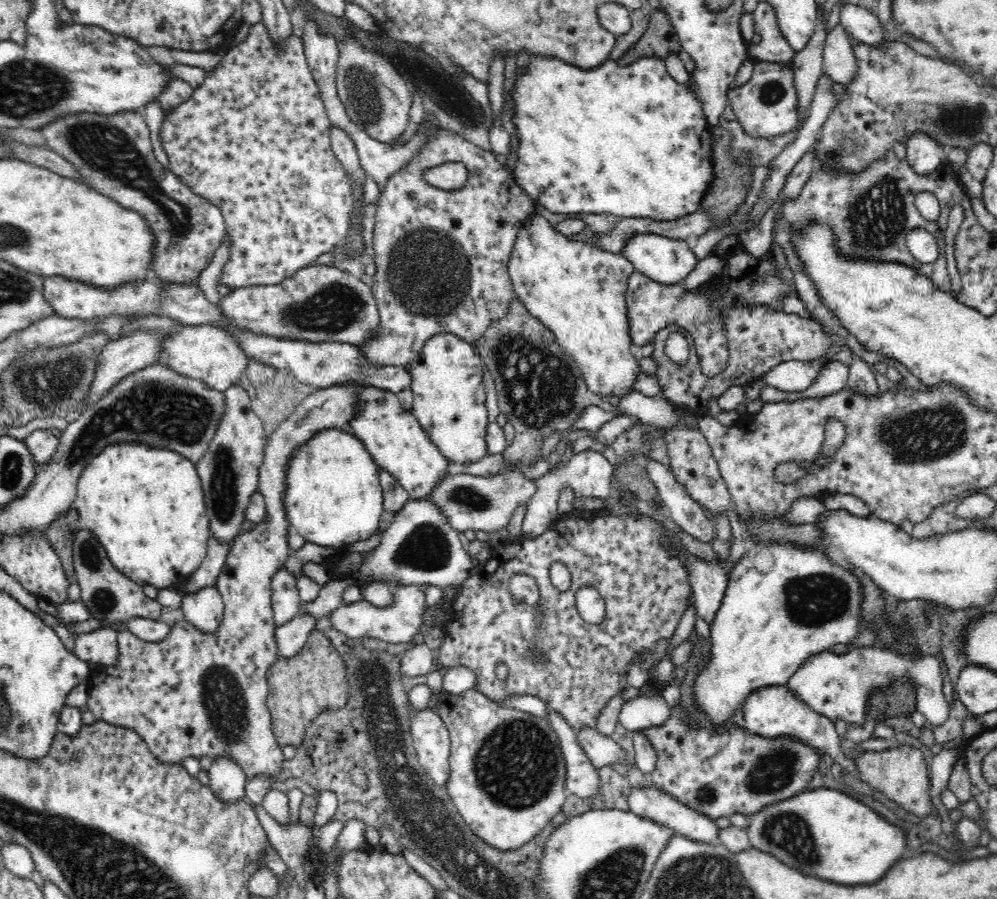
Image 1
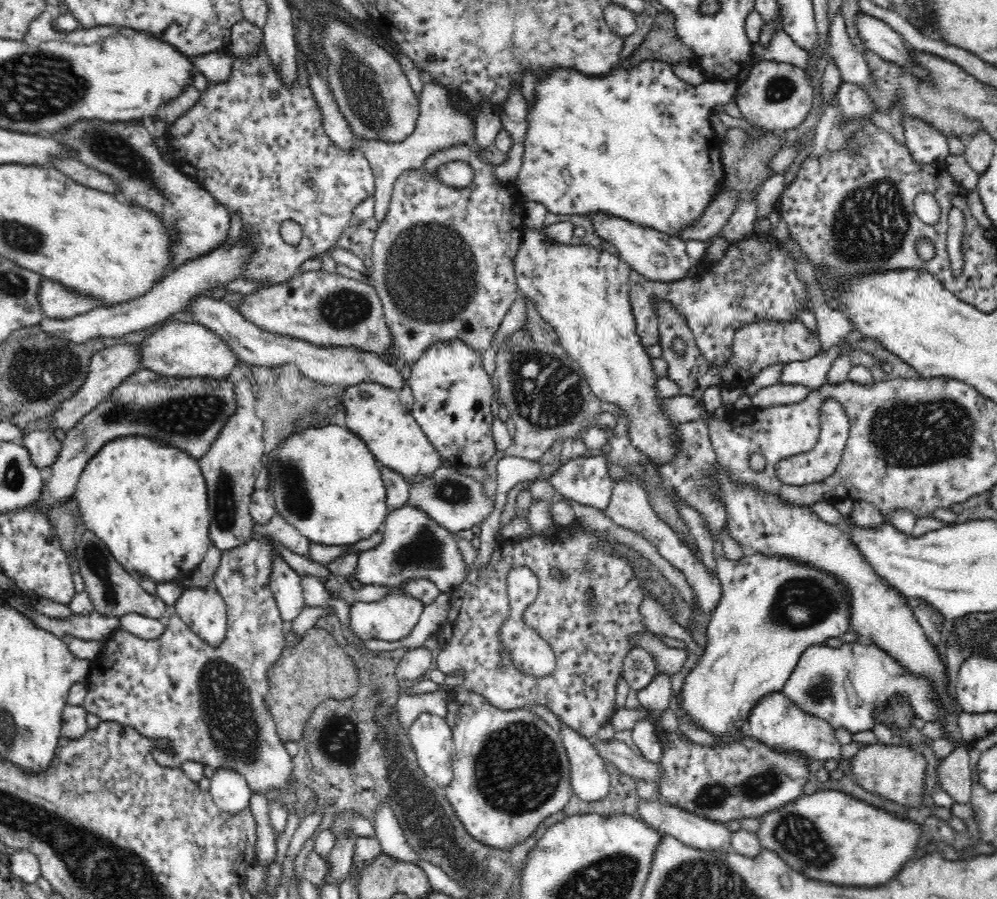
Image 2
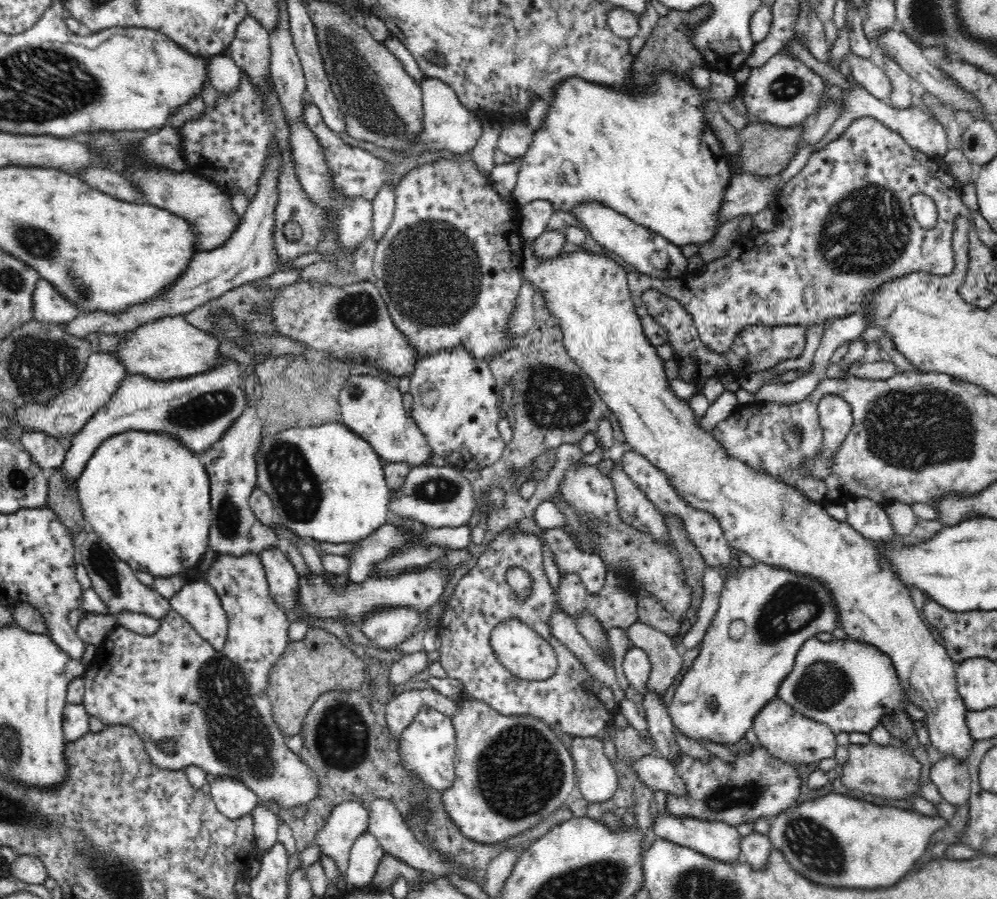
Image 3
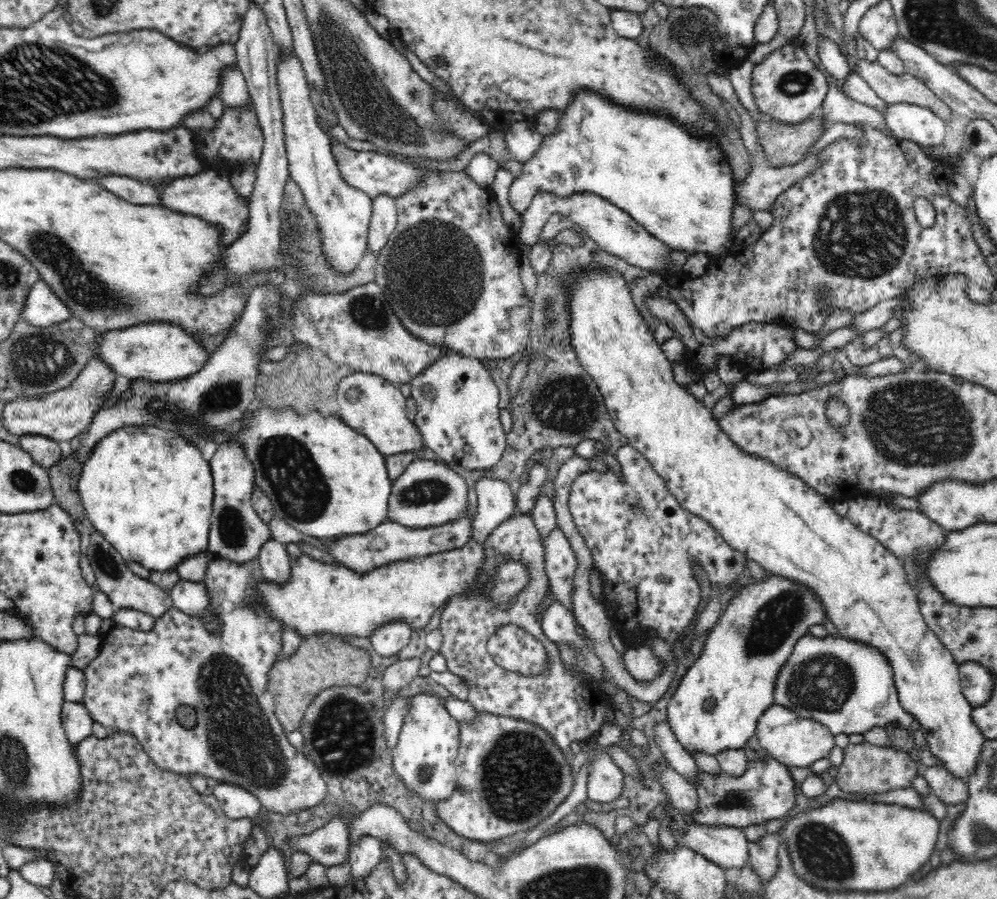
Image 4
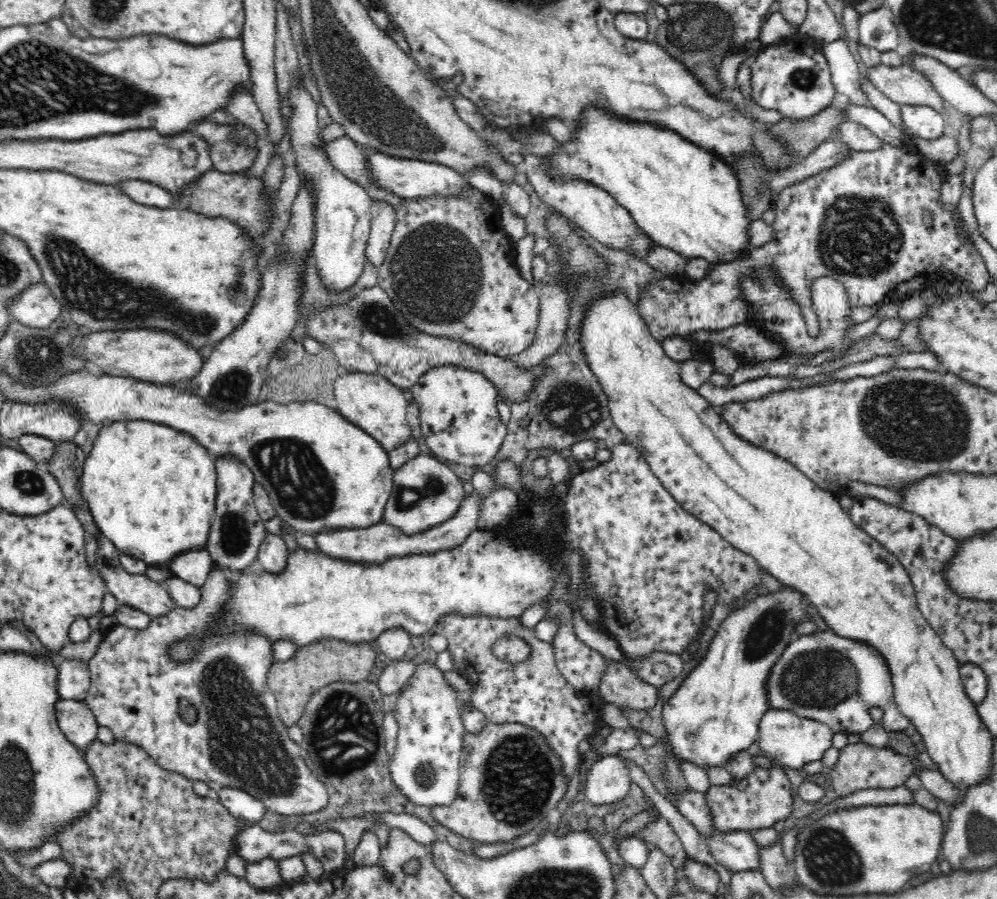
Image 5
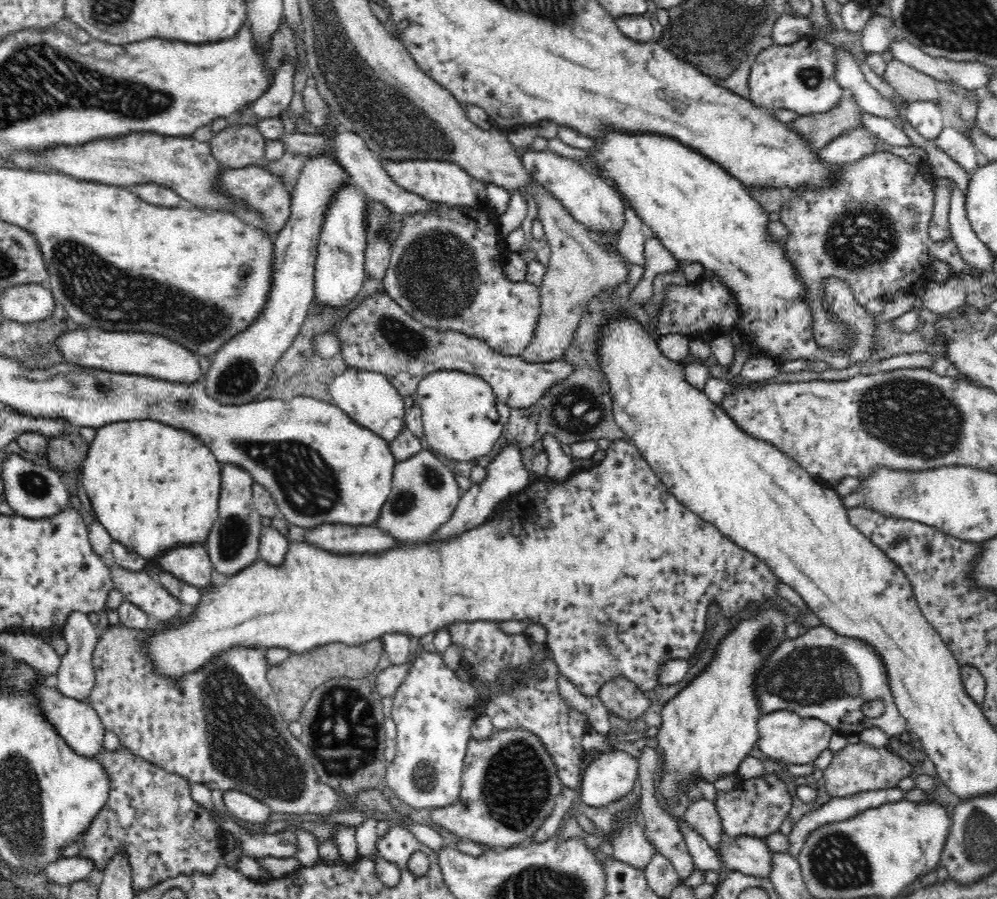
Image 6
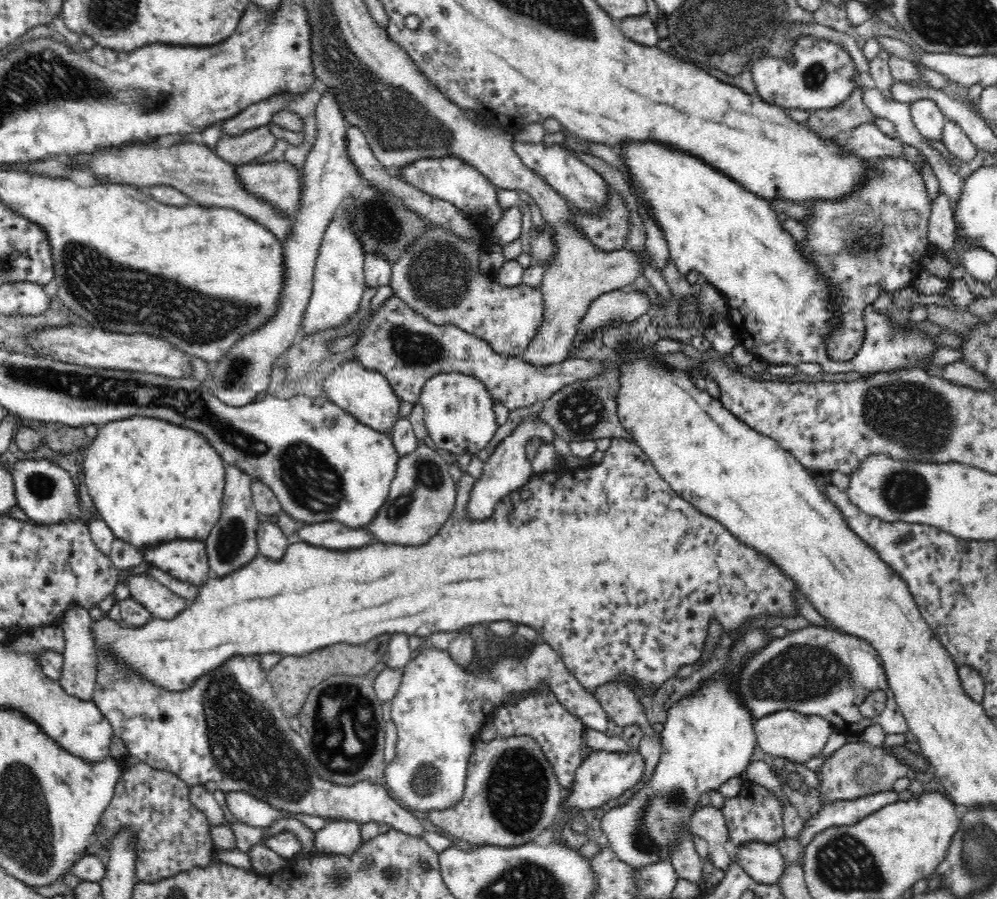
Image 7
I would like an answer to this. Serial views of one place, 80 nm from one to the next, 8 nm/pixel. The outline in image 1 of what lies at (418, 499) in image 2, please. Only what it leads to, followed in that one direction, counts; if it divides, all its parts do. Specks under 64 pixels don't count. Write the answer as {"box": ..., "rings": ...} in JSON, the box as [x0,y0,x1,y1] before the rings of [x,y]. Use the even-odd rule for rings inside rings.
{"box":[427,466,537,539],"rings":[[[508,466],[492,477],[448,474],[427,498],[443,510],[448,517],[448,523],[459,534],[464,535],[468,530],[482,530],[499,539],[502,536],[501,529],[509,525],[514,510],[520,505],[526,506],[536,492],[537,485],[534,480],[524,476],[516,466]]]}

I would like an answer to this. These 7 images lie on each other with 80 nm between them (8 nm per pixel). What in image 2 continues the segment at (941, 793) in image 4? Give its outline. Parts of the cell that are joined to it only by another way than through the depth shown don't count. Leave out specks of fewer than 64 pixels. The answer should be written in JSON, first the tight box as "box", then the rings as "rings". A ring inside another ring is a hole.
{"box":[936,745,973,803],"rings":[[[969,745],[958,746],[947,757],[938,761],[936,780],[954,803],[970,803],[973,782],[971,781]]]}

